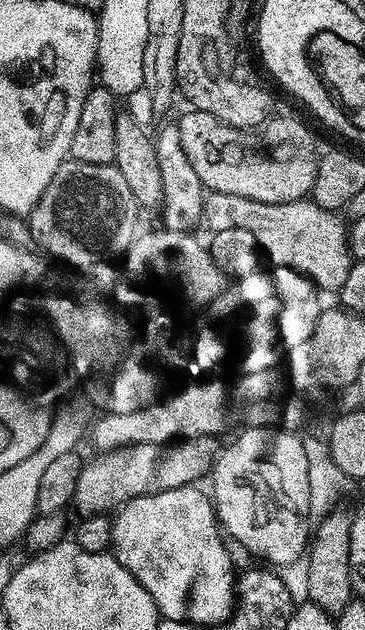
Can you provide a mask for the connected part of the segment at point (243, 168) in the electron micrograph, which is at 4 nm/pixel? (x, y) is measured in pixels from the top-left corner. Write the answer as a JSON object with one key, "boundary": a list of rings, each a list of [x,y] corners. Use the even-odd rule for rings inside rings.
{"boundary":[[[191,109],[183,118],[178,118],[177,124],[181,147],[185,147],[185,155],[189,155],[189,163],[193,163],[193,171],[197,171],[197,179],[201,179],[204,190],[225,195],[245,195],[245,199],[259,203],[289,203],[304,200],[315,185],[319,162],[315,145],[310,141],[311,133],[291,117],[275,115],[266,125],[248,131],[229,127],[221,123],[221,119],[200,109]]]}

